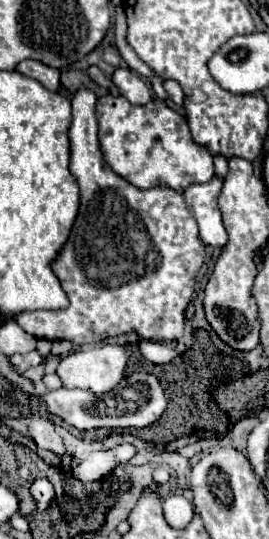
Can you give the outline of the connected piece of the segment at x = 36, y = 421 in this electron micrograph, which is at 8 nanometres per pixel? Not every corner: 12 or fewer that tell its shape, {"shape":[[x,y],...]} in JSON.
{"shape":[[31,413],[26,419],[38,447],[56,453],[74,467],[62,437],[50,421]]}

